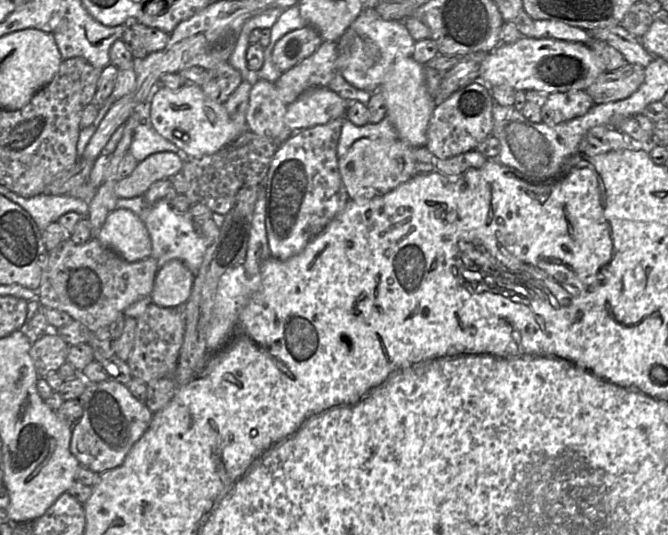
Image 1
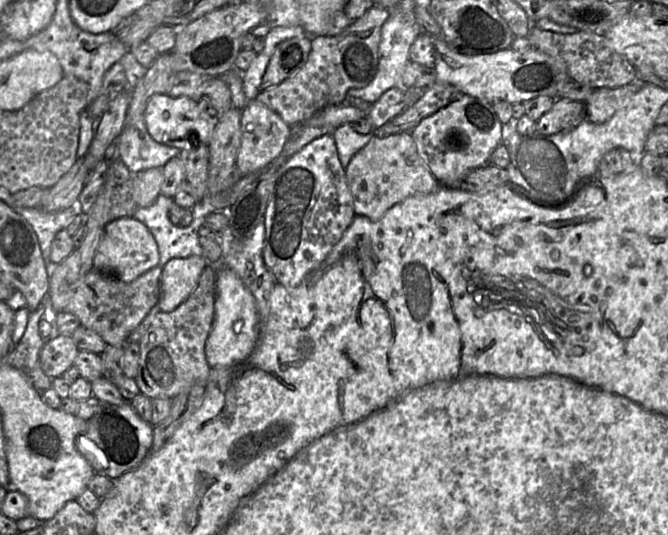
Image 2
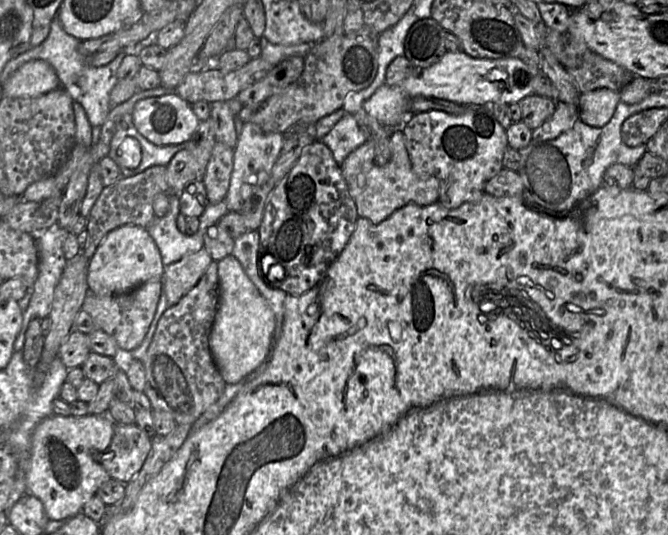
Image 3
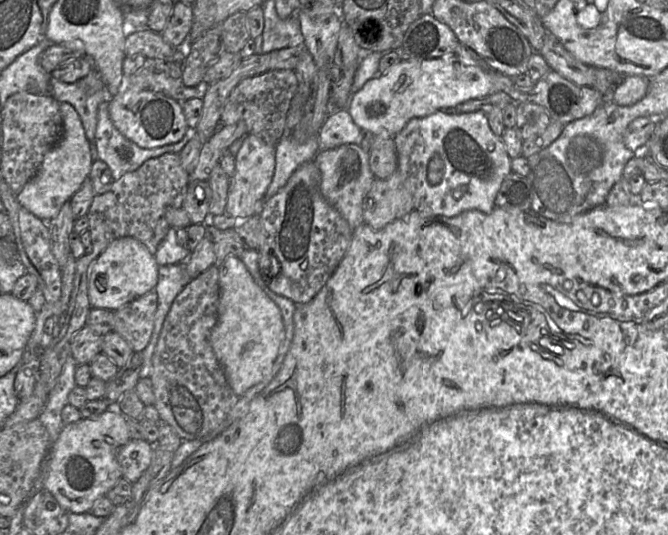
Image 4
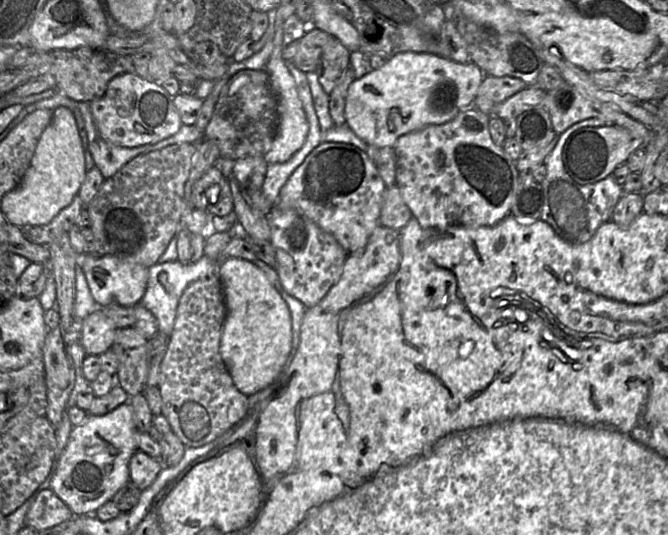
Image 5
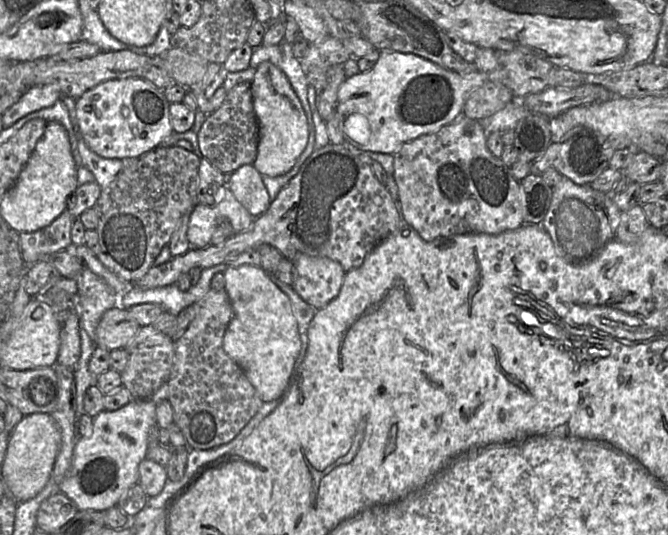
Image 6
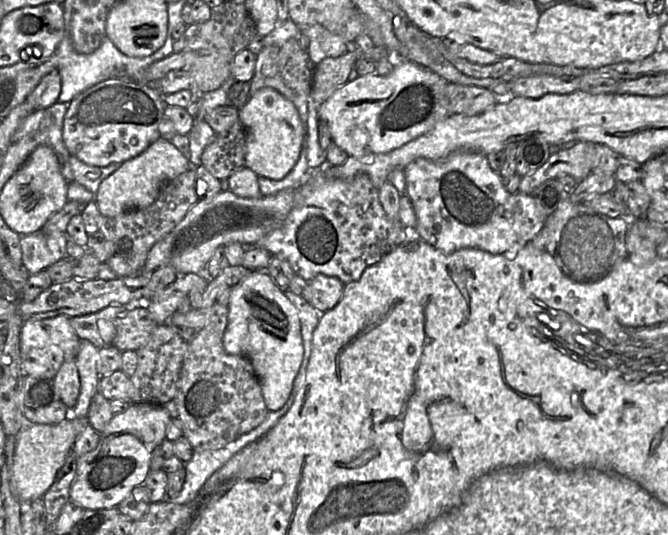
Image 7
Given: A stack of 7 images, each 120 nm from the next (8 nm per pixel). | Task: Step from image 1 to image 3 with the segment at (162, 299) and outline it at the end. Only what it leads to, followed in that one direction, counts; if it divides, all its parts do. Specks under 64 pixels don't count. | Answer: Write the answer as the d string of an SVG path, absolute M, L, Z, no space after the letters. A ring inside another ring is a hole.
M203 247L197 252L183 256L177 262L164 266L162 286L168 307L177 304L200 280L212 258Z

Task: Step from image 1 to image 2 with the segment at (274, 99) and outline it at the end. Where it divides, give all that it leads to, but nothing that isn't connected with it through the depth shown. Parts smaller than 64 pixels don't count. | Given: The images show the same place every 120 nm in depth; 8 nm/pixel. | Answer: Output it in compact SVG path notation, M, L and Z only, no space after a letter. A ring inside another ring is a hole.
M257 99L247 102L241 118L241 144L236 167L243 176L257 173L282 153L291 135L291 127L282 118Z

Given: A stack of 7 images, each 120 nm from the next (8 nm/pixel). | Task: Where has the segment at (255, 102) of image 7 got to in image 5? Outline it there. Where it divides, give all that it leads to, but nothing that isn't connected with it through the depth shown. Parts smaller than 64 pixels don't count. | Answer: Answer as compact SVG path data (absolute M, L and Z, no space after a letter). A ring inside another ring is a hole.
M274 46L266 63L265 71L269 76L270 86L278 102L278 122L270 150L264 155L268 164L288 161L304 144L309 131L309 124L299 99L295 81L291 76L285 60L282 58L282 46Z

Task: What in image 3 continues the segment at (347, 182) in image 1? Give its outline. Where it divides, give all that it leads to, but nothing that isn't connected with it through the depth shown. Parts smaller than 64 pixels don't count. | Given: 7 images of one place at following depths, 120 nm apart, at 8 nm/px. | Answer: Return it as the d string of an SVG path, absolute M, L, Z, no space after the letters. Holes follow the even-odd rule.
M400 129L391 133L390 147L392 156L384 166L374 163L366 175L366 184L362 192L354 199L359 217L380 224L396 210L414 203L419 206L430 205L438 201L440 184L436 177L421 179L412 169L409 154L405 146L404 134Z

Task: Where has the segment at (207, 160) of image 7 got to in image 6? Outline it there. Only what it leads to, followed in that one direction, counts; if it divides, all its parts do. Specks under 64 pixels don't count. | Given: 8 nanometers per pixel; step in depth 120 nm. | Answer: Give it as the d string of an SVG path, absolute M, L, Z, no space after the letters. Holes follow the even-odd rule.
M241 82L227 91L223 103L206 116L198 132L200 154L223 174L253 164L258 151L259 124L253 107L251 83Z

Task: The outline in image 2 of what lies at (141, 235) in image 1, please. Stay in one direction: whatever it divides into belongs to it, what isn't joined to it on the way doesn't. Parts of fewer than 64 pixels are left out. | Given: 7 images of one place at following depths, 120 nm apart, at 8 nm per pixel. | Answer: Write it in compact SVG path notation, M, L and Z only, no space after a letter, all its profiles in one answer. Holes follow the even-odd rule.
M122 217L110 221L97 247L93 267L95 270L112 274L123 282L132 282L149 269L158 266L157 243L145 224L134 217Z

